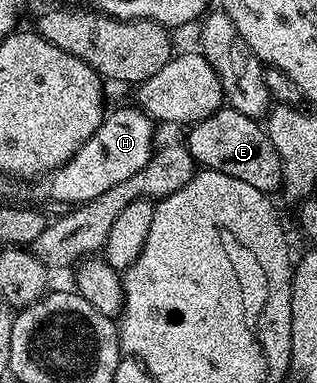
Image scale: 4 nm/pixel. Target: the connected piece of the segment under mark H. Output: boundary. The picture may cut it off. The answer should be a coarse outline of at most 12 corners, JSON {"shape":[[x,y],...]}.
{"shape":[[110,109],[34,196],[80,204],[135,176],[154,152],[144,110]]}

